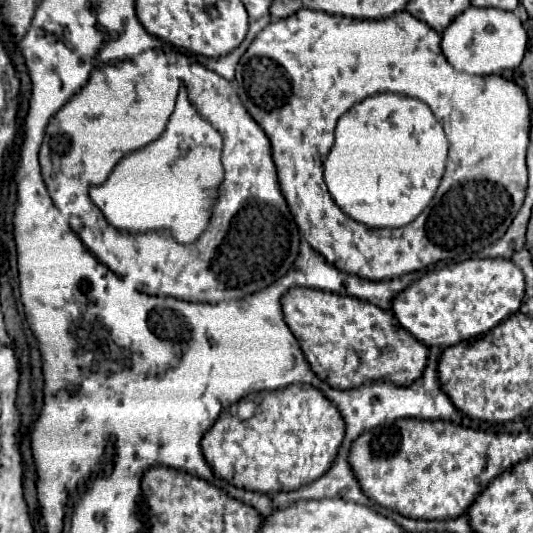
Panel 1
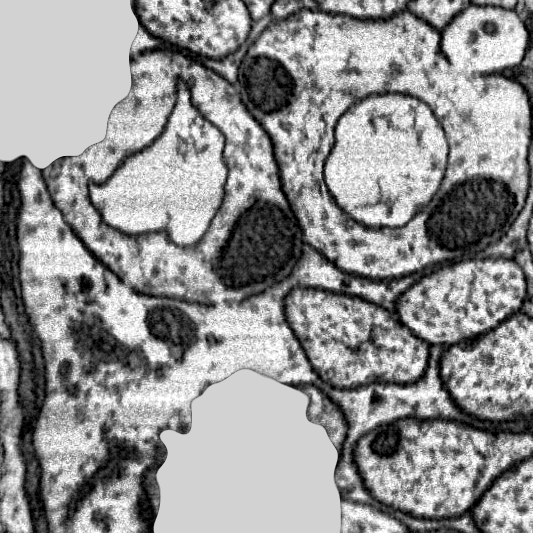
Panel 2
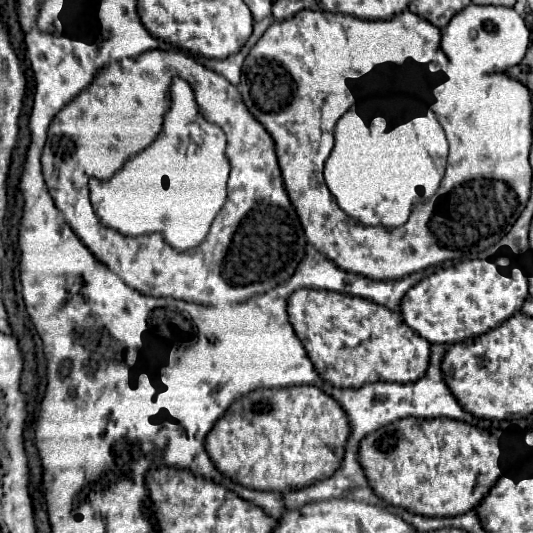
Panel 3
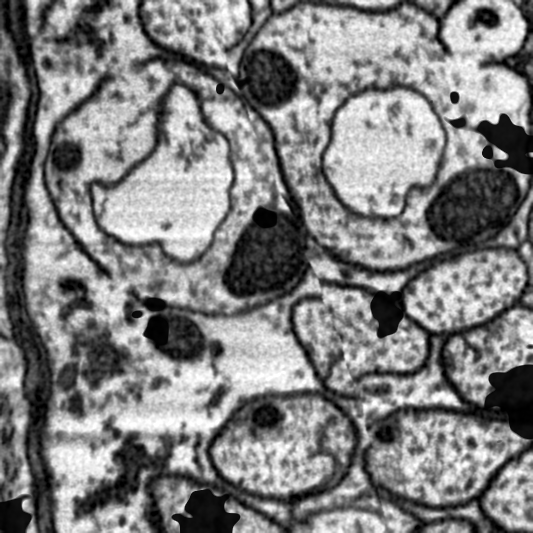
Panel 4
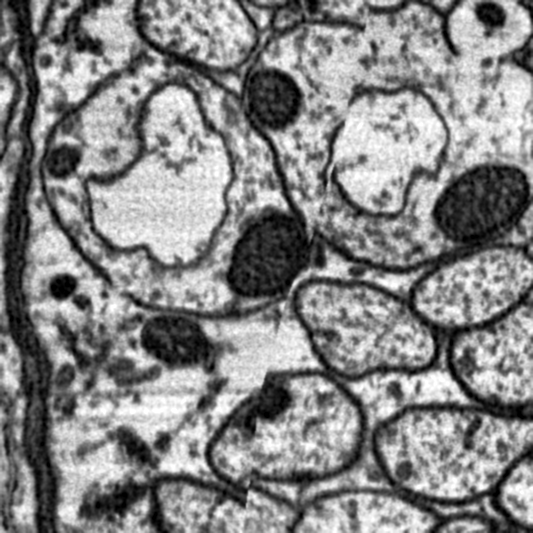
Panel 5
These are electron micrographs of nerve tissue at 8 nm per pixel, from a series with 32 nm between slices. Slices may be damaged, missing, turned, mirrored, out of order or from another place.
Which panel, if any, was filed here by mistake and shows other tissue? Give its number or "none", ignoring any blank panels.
none

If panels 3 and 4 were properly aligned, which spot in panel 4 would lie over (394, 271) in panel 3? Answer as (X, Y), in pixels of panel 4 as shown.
(392, 262)

